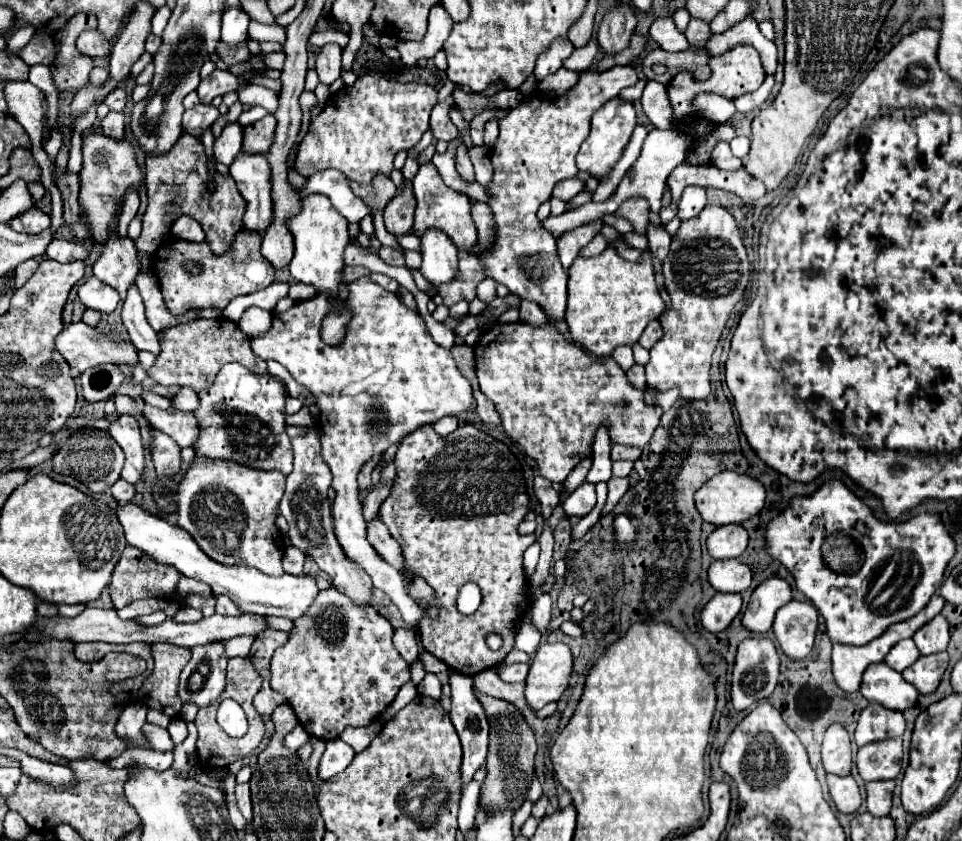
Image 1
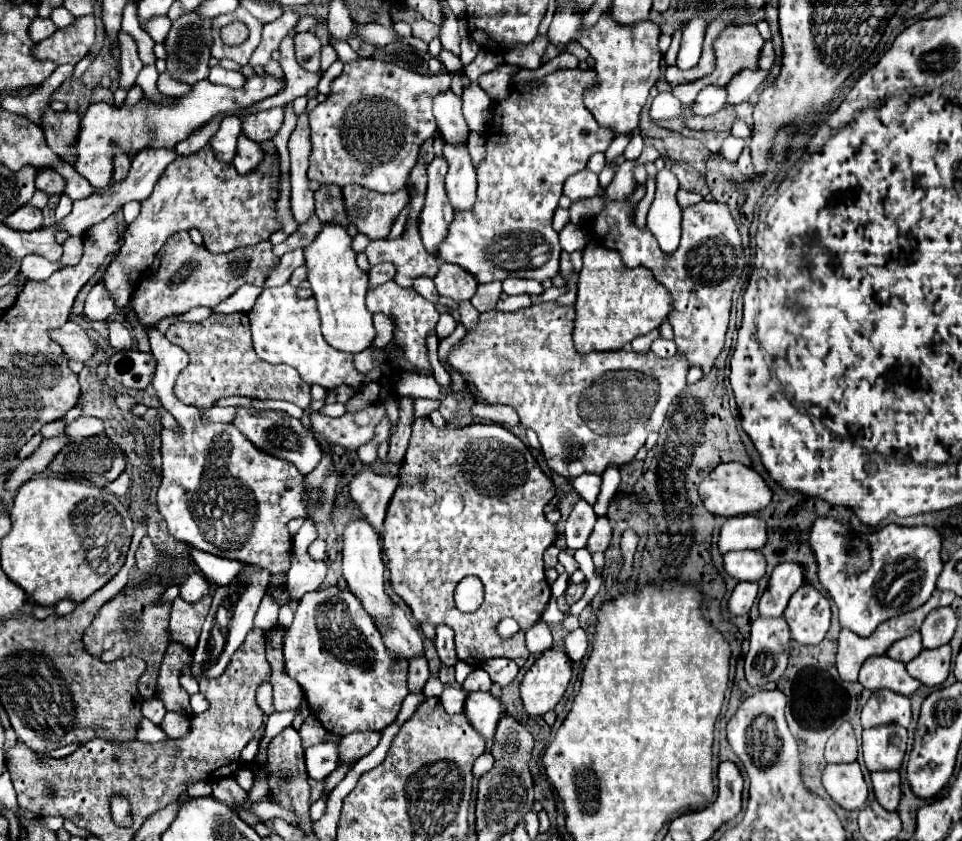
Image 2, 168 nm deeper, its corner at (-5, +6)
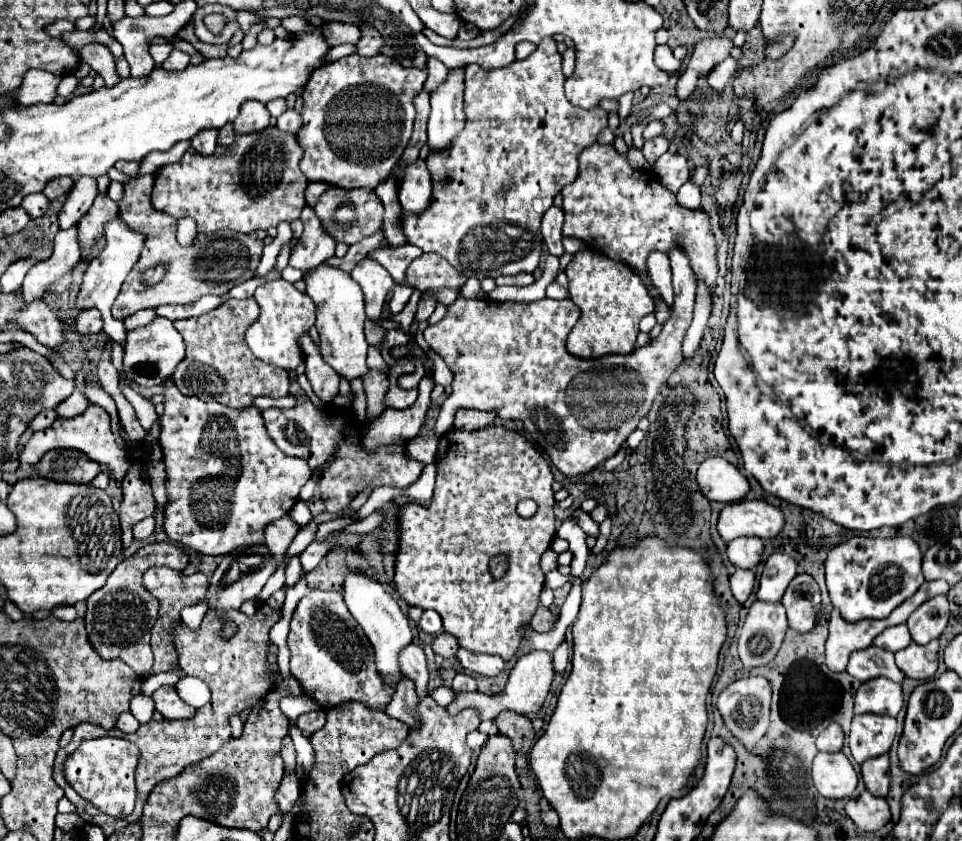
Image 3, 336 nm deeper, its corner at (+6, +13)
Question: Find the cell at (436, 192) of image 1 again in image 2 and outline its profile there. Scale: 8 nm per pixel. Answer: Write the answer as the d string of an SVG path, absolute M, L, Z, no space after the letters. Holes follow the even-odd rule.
M445 142L443 158L449 164L445 186L447 186L447 196L453 208L455 210L471 208L475 202L475 166L471 162L467 146L457 148Z

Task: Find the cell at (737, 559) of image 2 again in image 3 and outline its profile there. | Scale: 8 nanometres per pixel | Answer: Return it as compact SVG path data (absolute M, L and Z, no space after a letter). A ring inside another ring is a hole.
M738 537L726 545L726 555L736 569L754 569L760 563L764 541L758 537Z

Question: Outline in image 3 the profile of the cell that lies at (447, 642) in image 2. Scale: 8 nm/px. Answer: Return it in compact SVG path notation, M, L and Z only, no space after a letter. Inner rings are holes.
M424 611L424 615L422 615L422 619L420 619L418 625L428 635L440 635L444 631L442 619L440 619L440 615L436 611Z

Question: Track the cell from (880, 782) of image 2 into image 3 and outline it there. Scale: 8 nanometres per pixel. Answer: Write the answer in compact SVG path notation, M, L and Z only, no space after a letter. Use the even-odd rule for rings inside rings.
M880 755L876 759L868 759L862 765L862 779L866 783L866 789L876 795L876 797L886 797L888 787L890 787L890 777L888 777L888 755Z

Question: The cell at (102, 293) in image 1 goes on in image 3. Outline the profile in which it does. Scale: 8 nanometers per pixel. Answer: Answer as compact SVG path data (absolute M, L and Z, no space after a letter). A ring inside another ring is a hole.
M96 309L78 311L78 315L76 315L76 329L78 329L82 335L98 333L98 331L102 329L102 317L100 317L100 311L96 311Z

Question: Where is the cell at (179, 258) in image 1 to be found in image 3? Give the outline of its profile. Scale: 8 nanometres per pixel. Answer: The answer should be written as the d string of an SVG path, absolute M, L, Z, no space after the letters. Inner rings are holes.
M152 175L130 179L128 183L124 183L124 199L118 203L120 207L118 217L122 217L122 221L130 229L142 231L146 235L146 243L138 263L128 273L122 291L112 305L114 319L124 319L146 307L172 305L172 303L184 305L184 303L198 301L202 295L224 295L234 285L252 279L262 257L264 231L256 231L248 235L224 231L214 239L210 235L198 235L192 247L178 245L176 219L156 211L150 205L152 185L154 185Z

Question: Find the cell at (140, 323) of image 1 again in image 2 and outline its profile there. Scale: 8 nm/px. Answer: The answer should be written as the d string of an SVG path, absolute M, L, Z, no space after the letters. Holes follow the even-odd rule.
M157 330L149 332L149 344L151 344L153 356L157 358L157 372L153 378L153 388L163 408L169 414L173 414L179 426L177 430L161 430L163 480L157 492L157 506L159 506L161 516L167 522L171 536L187 546L193 546L197 550L203 550L203 552L209 552L221 558L231 558L243 564L269 568L273 576L287 572L291 566L291 548L293 548L291 536L287 530L287 522L293 518L307 516L305 474L295 470L295 466L289 460L275 458L255 448L235 424L205 422L203 412L199 408L183 404L173 394L173 386L175 386L177 374L189 364L189 354L183 348L171 344Z

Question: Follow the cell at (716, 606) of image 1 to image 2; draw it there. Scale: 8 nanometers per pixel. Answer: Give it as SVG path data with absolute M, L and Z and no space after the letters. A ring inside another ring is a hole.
M739 582L739 584L735 586L731 598L729 598L729 604L727 604L729 612L731 612L733 616L747 614L747 612L751 610L755 598L757 598L757 590L759 590L757 582Z

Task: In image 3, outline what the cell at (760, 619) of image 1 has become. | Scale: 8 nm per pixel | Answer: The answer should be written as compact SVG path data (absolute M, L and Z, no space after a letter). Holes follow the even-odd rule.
M774 553L768 557L766 565L764 565L764 573L760 575L760 583L758 583L758 593L756 597L760 601L780 601L788 583L796 577L798 569L796 569L796 561L790 555L784 553Z

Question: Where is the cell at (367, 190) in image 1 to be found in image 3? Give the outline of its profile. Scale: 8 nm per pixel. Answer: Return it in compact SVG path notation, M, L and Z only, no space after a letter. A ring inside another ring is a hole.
M330 187L328 191L324 191L324 195L314 205L314 211L320 217L326 233L332 235L336 241L348 245L358 243L360 239L380 231L384 217L384 205L380 203L378 195L374 195L374 191L344 191L342 187Z

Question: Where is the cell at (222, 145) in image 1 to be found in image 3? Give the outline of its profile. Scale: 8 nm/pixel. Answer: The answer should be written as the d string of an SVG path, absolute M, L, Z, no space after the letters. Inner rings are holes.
M212 129L200 131L192 137L190 143L200 155L212 155L216 151L216 135L218 135L218 131L212 131Z

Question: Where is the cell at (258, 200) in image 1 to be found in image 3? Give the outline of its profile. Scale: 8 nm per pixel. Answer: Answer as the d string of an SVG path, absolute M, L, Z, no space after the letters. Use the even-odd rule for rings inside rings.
M226 123L226 125L224 125L220 131L218 131L218 145L228 147L228 145L234 141L234 137L236 137L236 133L234 133L232 123Z

